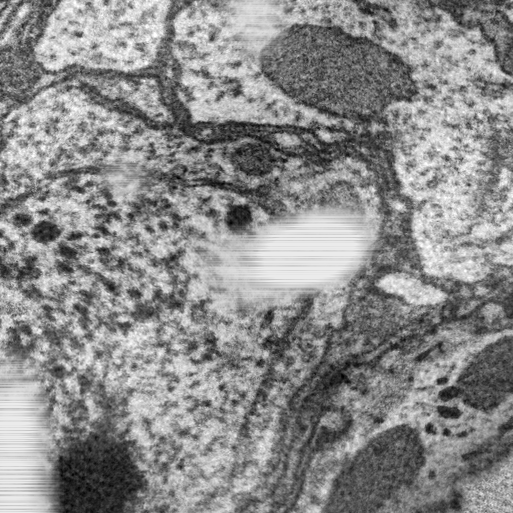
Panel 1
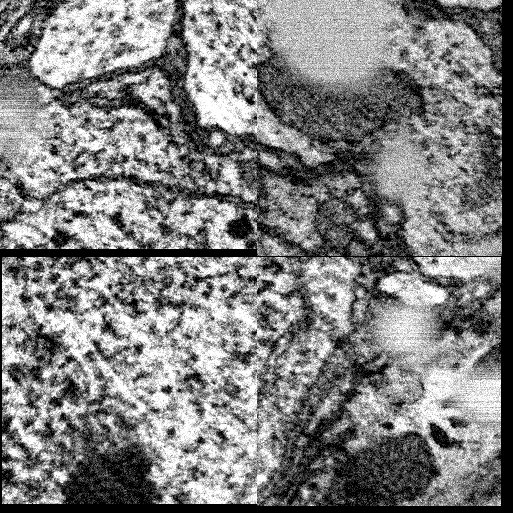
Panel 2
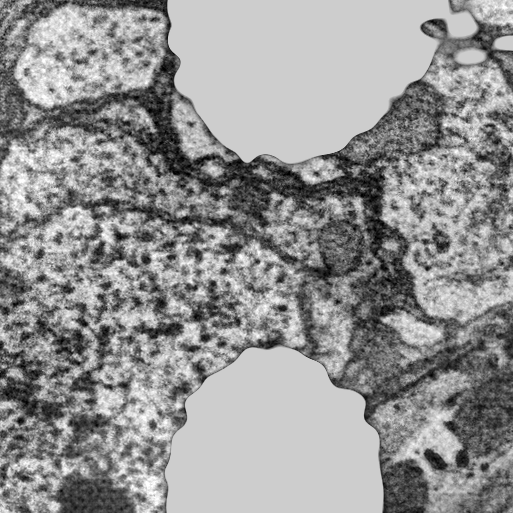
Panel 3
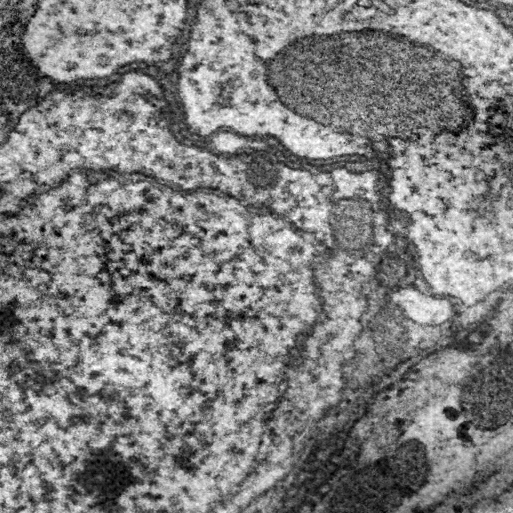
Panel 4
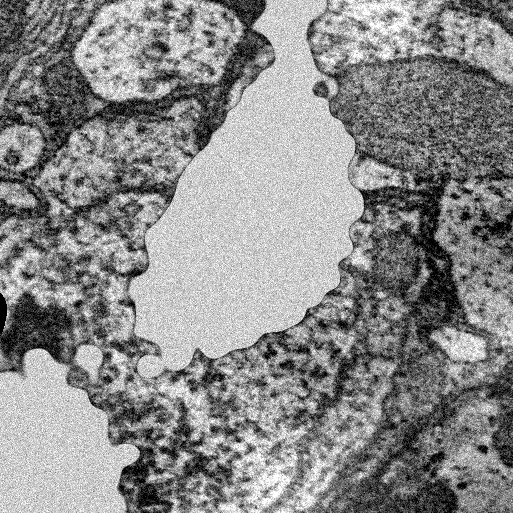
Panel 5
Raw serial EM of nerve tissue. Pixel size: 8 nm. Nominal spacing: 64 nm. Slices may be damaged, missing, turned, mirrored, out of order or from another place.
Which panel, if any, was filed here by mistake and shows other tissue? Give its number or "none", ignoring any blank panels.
none

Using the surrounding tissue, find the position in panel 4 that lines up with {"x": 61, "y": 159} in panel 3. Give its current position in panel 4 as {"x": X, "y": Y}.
{"x": 71, "y": 127}

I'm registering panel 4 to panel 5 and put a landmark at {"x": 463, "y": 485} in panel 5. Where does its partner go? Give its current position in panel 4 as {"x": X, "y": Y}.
{"x": 434, "y": 449}

